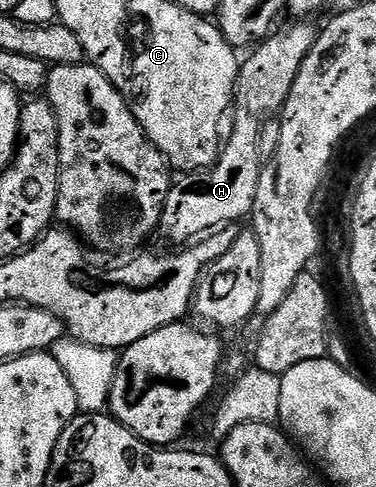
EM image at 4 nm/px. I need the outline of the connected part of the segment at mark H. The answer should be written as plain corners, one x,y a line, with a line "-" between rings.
312,21
297,23
300,23
297,27
282,28
283,26
281,26
275,33
269,34
268,38
251,52
253,55
248,60
245,58
241,62
240,72
236,78
236,88
232,94
232,107
234,108
230,115
232,132
229,135
227,132
226,142
223,144
216,162
210,167
205,167
203,171
185,174
180,177
180,180
177,178
168,190
158,231
161,236
164,234
170,242
176,243
172,245
191,244
221,227
239,224
241,222
239,219
247,220
251,216
254,197
258,193
258,177
262,166
262,161
258,157
260,129
269,118
268,111
276,113
283,108
286,97
290,97
294,77
298,77
298,73
302,69
302,61
316,44
318,27
315,27

